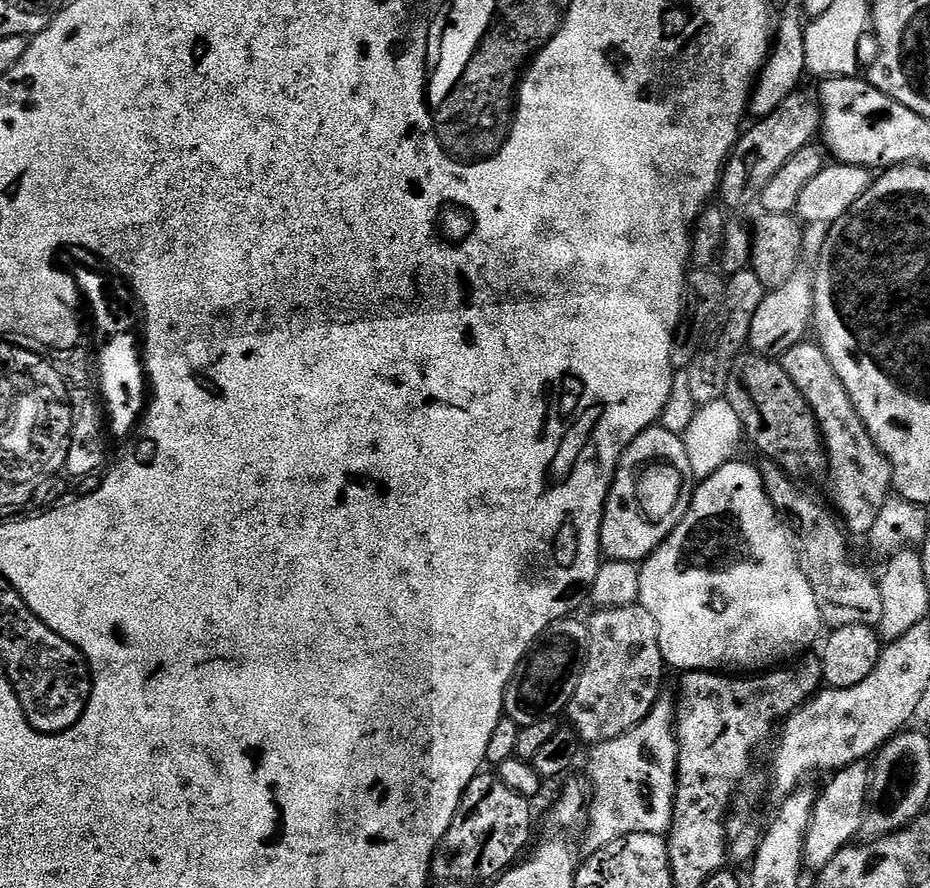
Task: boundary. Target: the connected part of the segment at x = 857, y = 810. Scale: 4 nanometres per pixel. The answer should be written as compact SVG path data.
M867 763L842 768L829 780L832 781L825 786L824 793L821 796L819 793L815 799L810 826L804 839L804 863L813 870L825 868L834 854L841 852L861 835L864 814L870 807L870 768Z

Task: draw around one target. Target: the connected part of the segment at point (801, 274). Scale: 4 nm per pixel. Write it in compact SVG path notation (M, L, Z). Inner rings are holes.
M807 267L797 268L794 274L790 274L787 282L782 282L782 286L765 291L762 306L758 306L758 314L754 314L754 322L750 322L750 334L748 335L747 347L758 356L771 356L773 358L783 358L786 350L790 346L801 343L804 336L814 324L814 276Z

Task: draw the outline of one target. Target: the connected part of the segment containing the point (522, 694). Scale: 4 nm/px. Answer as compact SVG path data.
M565 618L555 620L532 644L532 649L522 658L516 672L508 684L508 693L504 696L504 716L519 724L521 728L534 726L534 722L556 720L567 709L574 698L574 690L578 690L580 675L584 672L584 662L588 655L588 625L583 619Z

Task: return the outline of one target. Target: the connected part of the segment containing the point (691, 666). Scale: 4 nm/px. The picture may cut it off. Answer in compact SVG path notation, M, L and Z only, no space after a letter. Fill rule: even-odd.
M743 459L731 460L722 470L710 474L710 478L699 481L692 493L692 501L678 526L662 541L640 568L639 603L650 614L654 614L654 622L658 622L658 642L664 655L664 663L669 669L679 670L739 670L744 674L756 674L761 670L771 669L781 662L788 662L791 656L799 657L816 639L819 641L822 621L818 602L814 602L814 590L810 590L810 582L806 582L806 574L798 566L796 551L792 548L792 538L784 526L783 519L777 516L772 499L764 489L764 480L760 476L759 467L754 463L743 464Z

